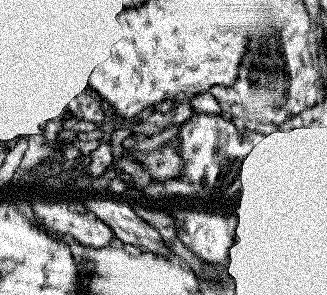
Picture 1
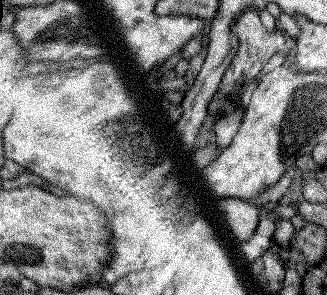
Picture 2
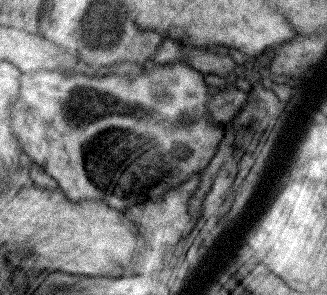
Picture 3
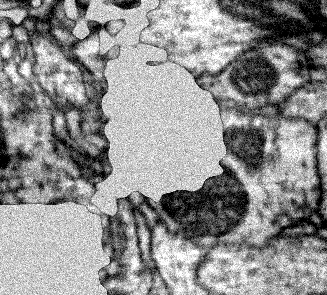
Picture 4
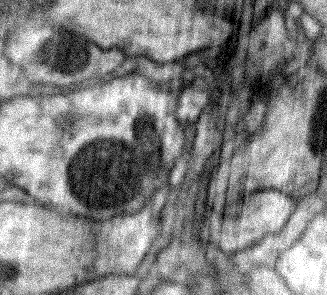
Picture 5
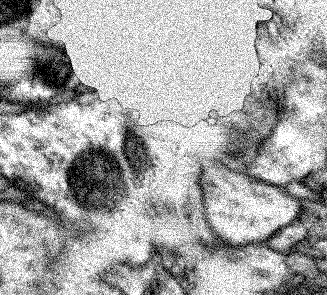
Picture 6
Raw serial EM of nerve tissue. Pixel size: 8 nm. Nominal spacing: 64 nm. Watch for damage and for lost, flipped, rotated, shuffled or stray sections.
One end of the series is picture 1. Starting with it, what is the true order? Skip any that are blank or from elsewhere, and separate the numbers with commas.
1, 3, 4, 5, 2, 6

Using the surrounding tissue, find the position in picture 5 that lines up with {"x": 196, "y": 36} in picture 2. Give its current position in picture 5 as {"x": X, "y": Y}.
{"x": 224, "y": 37}

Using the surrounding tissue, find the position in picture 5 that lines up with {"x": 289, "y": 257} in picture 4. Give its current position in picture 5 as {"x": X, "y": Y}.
{"x": 33, "y": 228}

